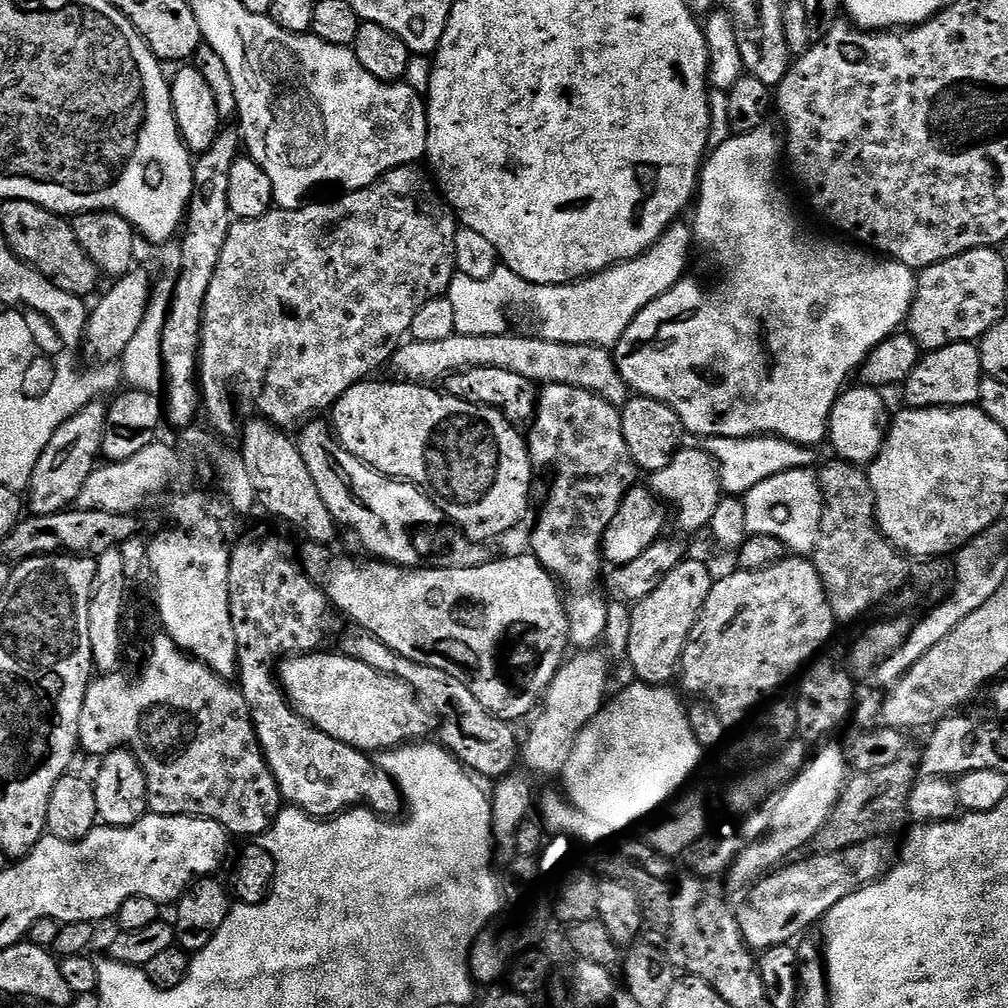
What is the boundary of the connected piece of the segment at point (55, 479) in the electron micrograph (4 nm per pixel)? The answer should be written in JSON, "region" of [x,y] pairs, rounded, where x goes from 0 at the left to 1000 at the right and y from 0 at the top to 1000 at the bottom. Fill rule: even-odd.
{"region":[[[92,399],[58,423],[54,435],[50,435],[46,446],[42,446],[42,454],[38,454],[38,462],[34,462],[26,485],[26,504],[31,511],[58,510],[74,501],[81,482],[85,482],[85,474],[89,474],[100,455],[99,443],[106,414],[106,404],[102,400]]]}

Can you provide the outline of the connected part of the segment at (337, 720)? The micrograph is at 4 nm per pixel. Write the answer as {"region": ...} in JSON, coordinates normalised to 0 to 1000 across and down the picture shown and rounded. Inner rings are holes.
{"region":[[[321,646],[287,651],[276,659],[276,678],[282,691],[304,717],[362,748],[377,748],[424,731],[421,729],[425,718],[427,722],[427,707],[403,677],[367,665],[363,657],[355,657],[336,646]]]}

